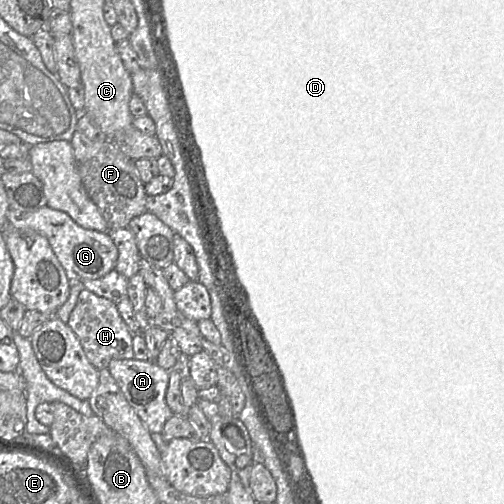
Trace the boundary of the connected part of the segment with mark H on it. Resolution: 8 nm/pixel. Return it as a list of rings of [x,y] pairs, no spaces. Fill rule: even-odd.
[[[84,289],[67,322],[78,337],[89,362],[98,370],[107,369],[112,360],[133,359],[133,333],[120,316],[116,303]]]

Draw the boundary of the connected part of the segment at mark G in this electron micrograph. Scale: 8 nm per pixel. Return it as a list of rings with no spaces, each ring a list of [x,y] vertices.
[[[47,205],[32,212],[9,208],[6,218],[7,223],[16,229],[32,230],[47,238],[71,282],[102,278],[115,267],[118,250],[108,232],[82,228],[65,212],[52,209]]]

